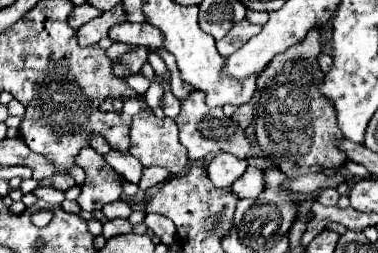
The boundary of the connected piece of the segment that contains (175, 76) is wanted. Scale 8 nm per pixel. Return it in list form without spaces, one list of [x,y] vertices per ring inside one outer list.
[[[159,51],[159,55],[163,57],[163,61],[165,61],[167,69],[169,69],[169,77],[171,77],[171,93],[173,93],[179,101],[183,101],[189,93],[195,91],[195,87],[181,79],[181,73],[179,73],[179,69],[177,69],[177,65],[175,65],[175,59],[173,59],[173,55],[169,55],[169,51]]]

